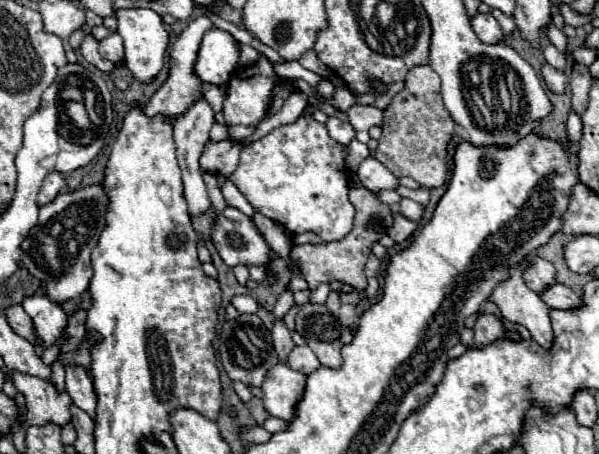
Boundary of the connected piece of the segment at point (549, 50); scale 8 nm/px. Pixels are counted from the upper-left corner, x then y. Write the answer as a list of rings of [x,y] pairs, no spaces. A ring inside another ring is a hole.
[[[552,43],[550,45],[546,45],[546,49],[544,49],[544,55],[546,55],[546,61],[552,65],[552,67],[556,67],[556,69],[566,69],[566,65],[568,65],[568,61],[566,61],[566,57],[564,57],[564,53],[560,53]]]

